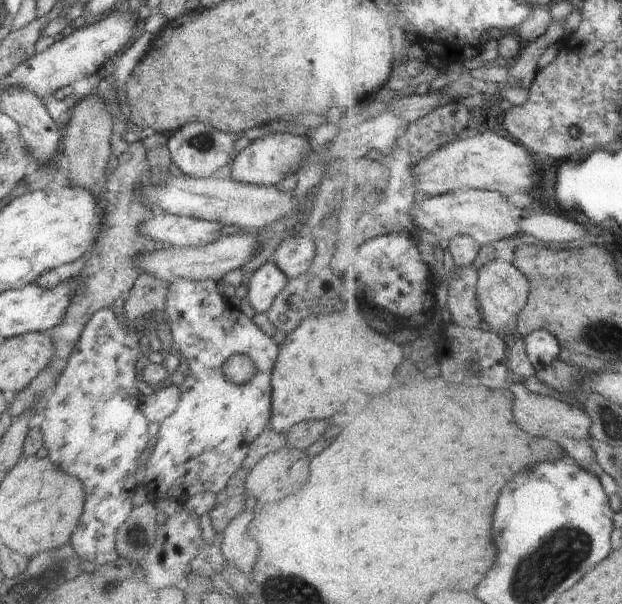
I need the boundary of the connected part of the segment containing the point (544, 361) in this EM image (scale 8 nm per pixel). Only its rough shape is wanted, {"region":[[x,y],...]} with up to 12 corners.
{"region":[[548,330],[526,337],[529,357],[538,371],[564,350]]}

